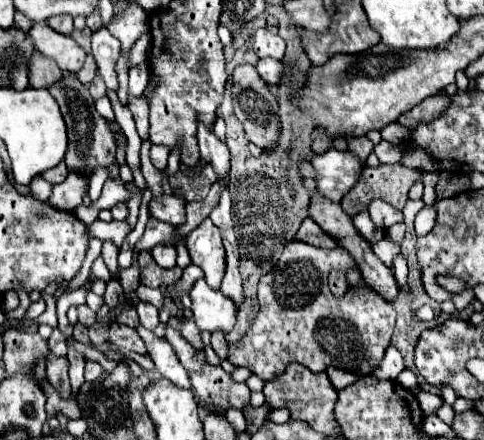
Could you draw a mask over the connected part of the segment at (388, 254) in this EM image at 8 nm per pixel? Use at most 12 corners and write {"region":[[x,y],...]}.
{"region":[[391,237],[373,243],[373,251],[383,263],[393,263],[401,245]]}

